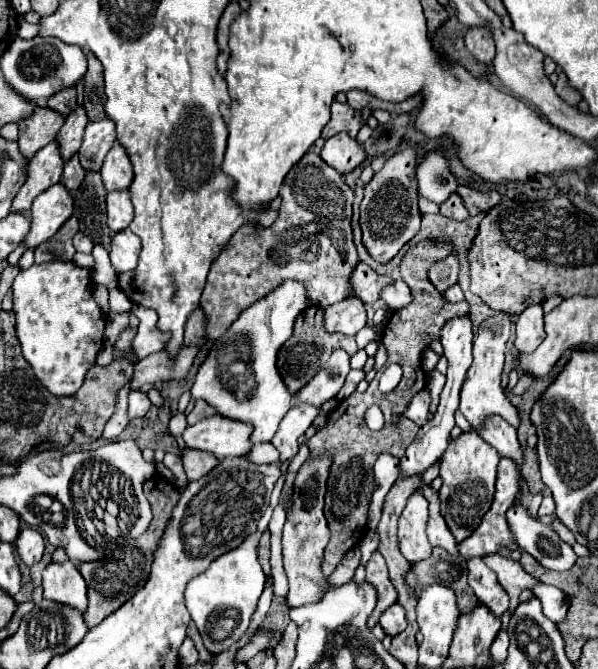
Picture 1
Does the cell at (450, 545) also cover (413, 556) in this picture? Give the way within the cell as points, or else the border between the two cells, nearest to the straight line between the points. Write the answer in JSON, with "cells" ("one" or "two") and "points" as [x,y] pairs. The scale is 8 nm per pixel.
{"cells":"two","points":[[420,490],[422,491],[422,494],[426,497],[427,503],[429,503],[429,520],[427,521],[426,530],[430,544],[435,549]]}

